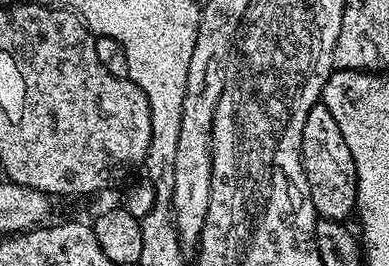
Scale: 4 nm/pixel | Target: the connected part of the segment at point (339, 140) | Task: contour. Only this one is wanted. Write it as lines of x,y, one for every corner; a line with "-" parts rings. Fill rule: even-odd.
317,104
310,108
310,116
306,116
306,124
302,128
300,159
317,215
335,222
344,222
348,217
351,219
356,208
356,165
354,156
350,156
350,148
346,148
346,140
336,118
330,116
327,105

